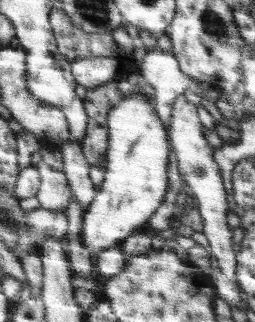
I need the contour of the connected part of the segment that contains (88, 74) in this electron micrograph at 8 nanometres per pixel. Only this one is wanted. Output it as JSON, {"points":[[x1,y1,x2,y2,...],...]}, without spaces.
{"points":[[93,57,73,61,75,80,85,89,101,88,105,83,114,82,119,72,121,61,117,58]]}

